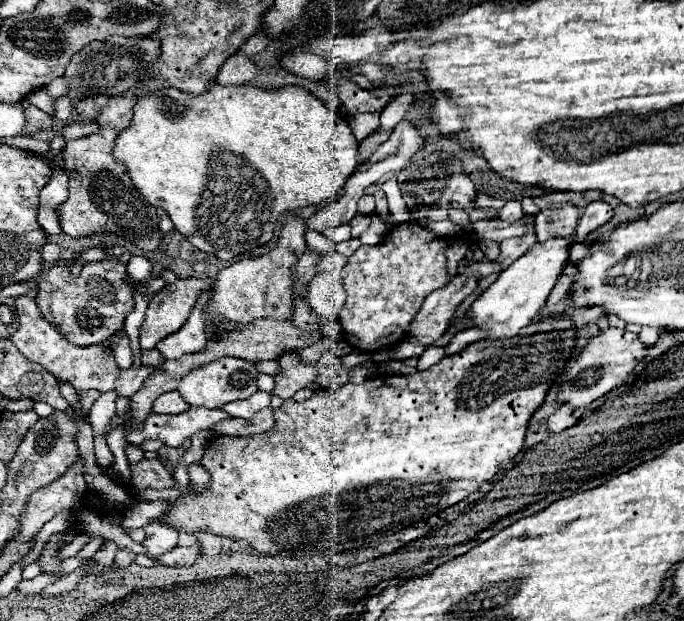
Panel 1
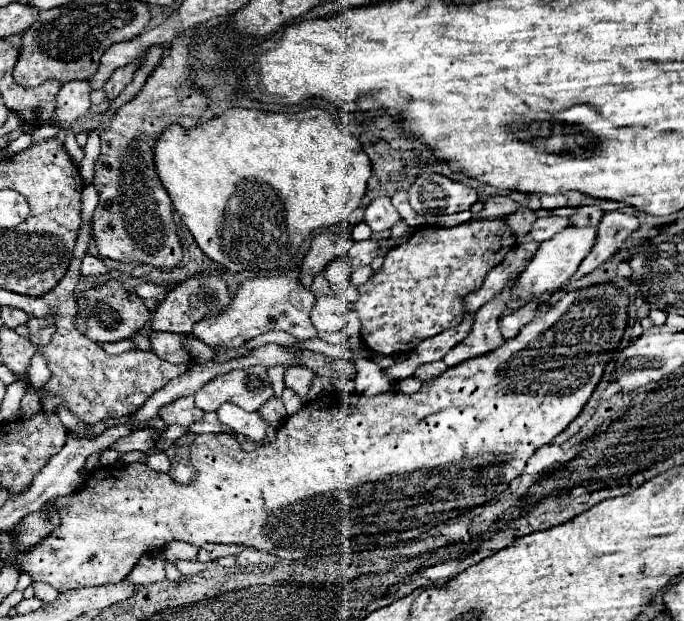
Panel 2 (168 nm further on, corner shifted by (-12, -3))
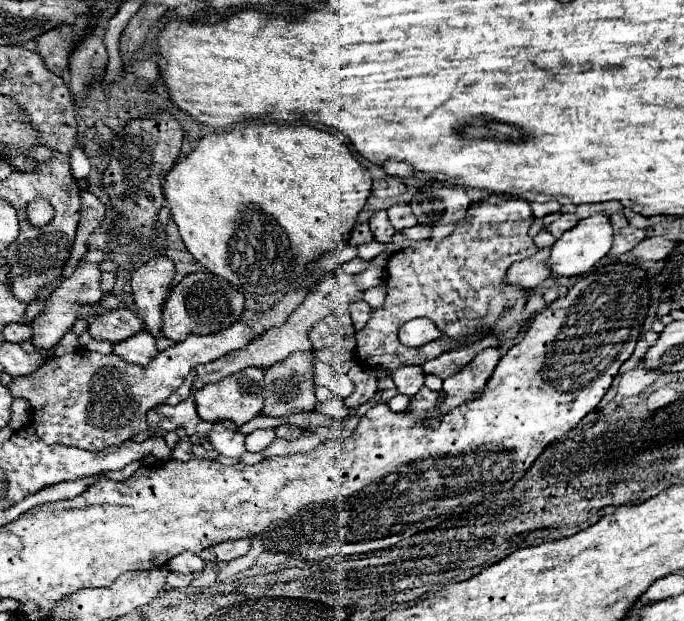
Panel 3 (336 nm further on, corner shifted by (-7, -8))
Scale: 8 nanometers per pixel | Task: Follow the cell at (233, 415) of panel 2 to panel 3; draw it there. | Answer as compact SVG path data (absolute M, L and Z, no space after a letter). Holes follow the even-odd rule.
M217 422L213 430L209 432L209 440L215 446L215 450L223 456L241 456L245 452L245 436L237 430L225 428L225 424Z

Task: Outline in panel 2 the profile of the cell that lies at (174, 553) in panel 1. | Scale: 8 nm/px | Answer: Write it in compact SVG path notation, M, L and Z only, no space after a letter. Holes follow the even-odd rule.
M206 543L200 553L198 553L198 561L202 563L208 563L208 561L214 561L218 557L226 557L226 555L238 555L242 549L246 547L240 547L240 545L214 545L214 543Z

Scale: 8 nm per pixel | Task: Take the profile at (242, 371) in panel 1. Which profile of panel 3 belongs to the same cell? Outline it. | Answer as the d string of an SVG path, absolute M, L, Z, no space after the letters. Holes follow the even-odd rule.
M245 368L237 374L231 374L215 384L205 384L199 392L195 392L195 406L201 420L231 420L237 426L249 422L253 416L257 416L265 404L263 394L265 382L263 382L263 370L261 368Z

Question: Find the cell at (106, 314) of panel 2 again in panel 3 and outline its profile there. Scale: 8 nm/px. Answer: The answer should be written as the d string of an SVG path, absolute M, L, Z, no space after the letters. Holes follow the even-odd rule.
M129 308L107 310L105 314L95 316L87 328L95 340L109 340L113 344L131 338L139 330L143 330L143 320Z

